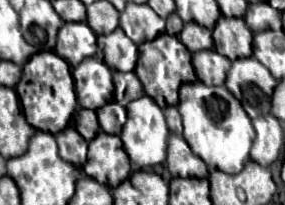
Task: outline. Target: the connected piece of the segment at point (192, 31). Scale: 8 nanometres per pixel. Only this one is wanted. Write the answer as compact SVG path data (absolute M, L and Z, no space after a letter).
M185 23L183 31L179 33L179 39L181 43L189 49L189 51L203 51L203 49L213 49L213 37L211 37L211 31L203 25L197 25L197 23Z

